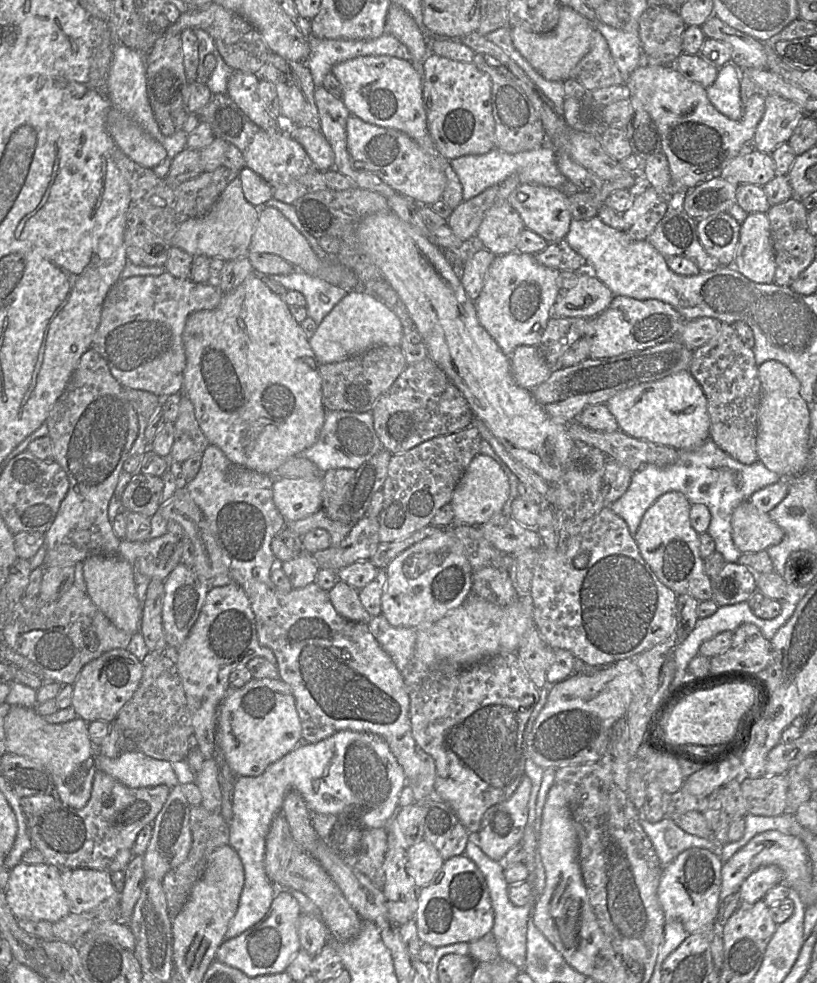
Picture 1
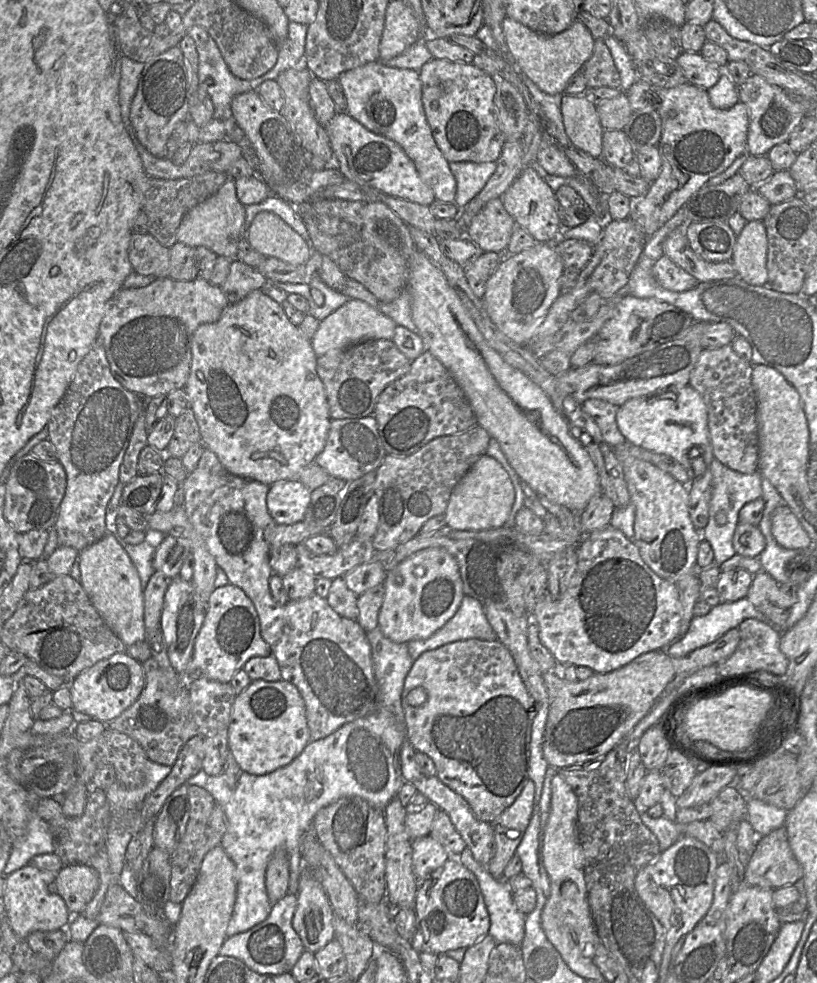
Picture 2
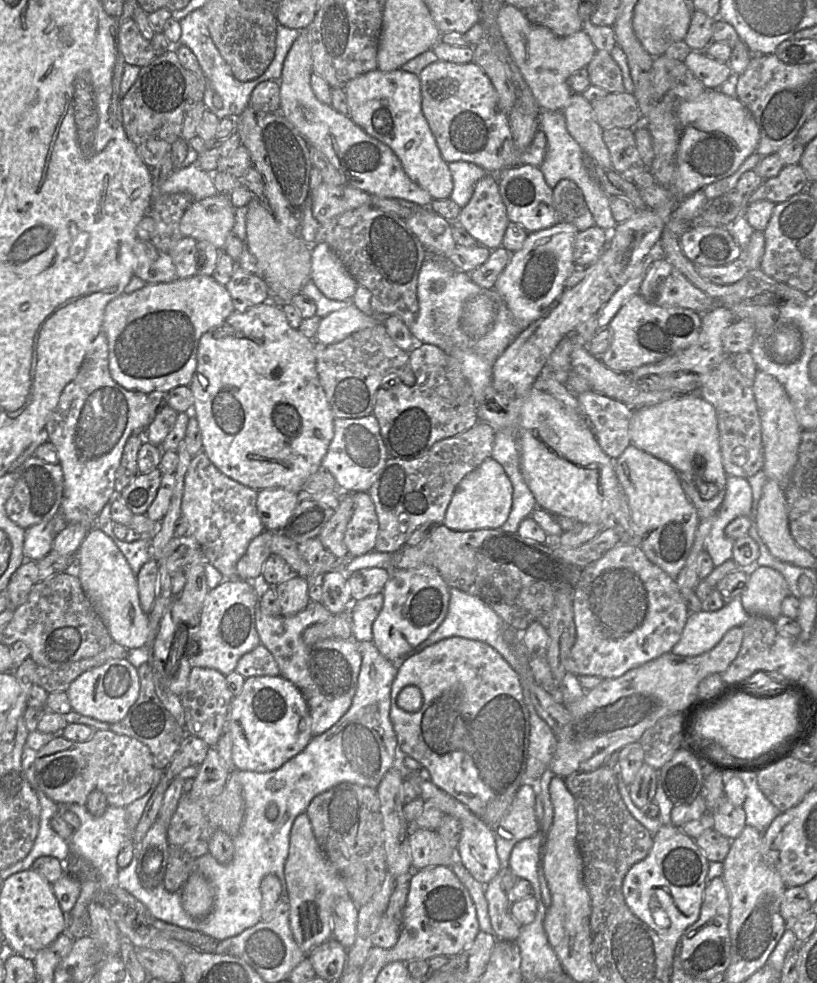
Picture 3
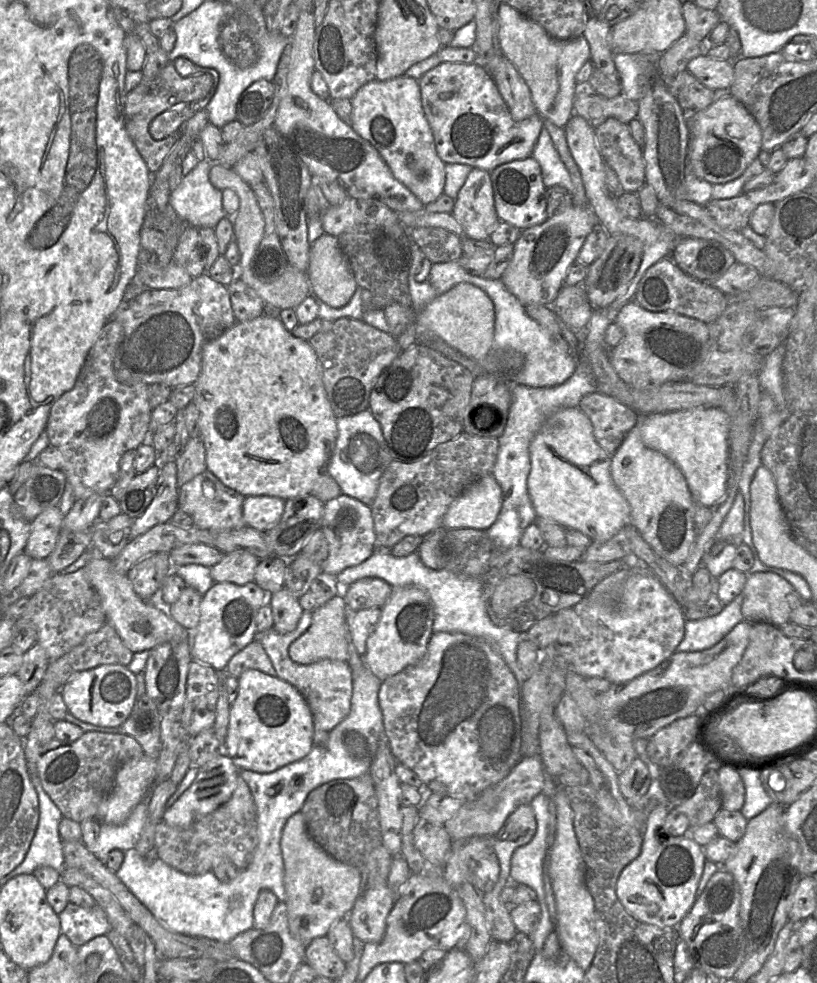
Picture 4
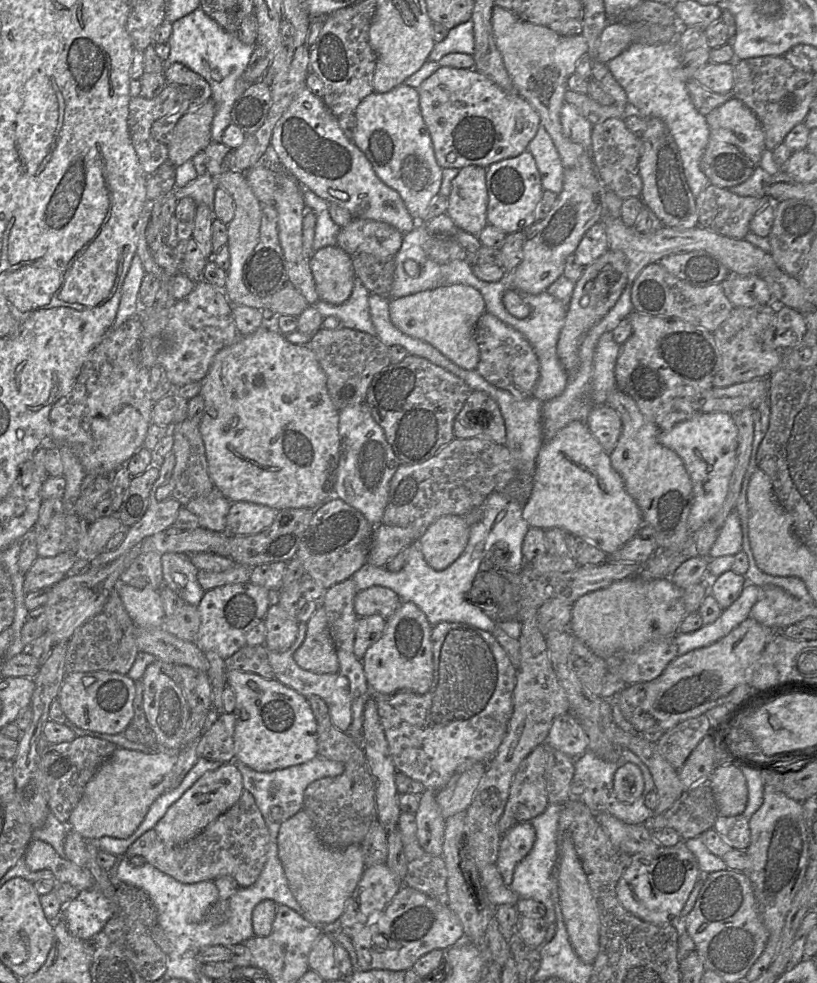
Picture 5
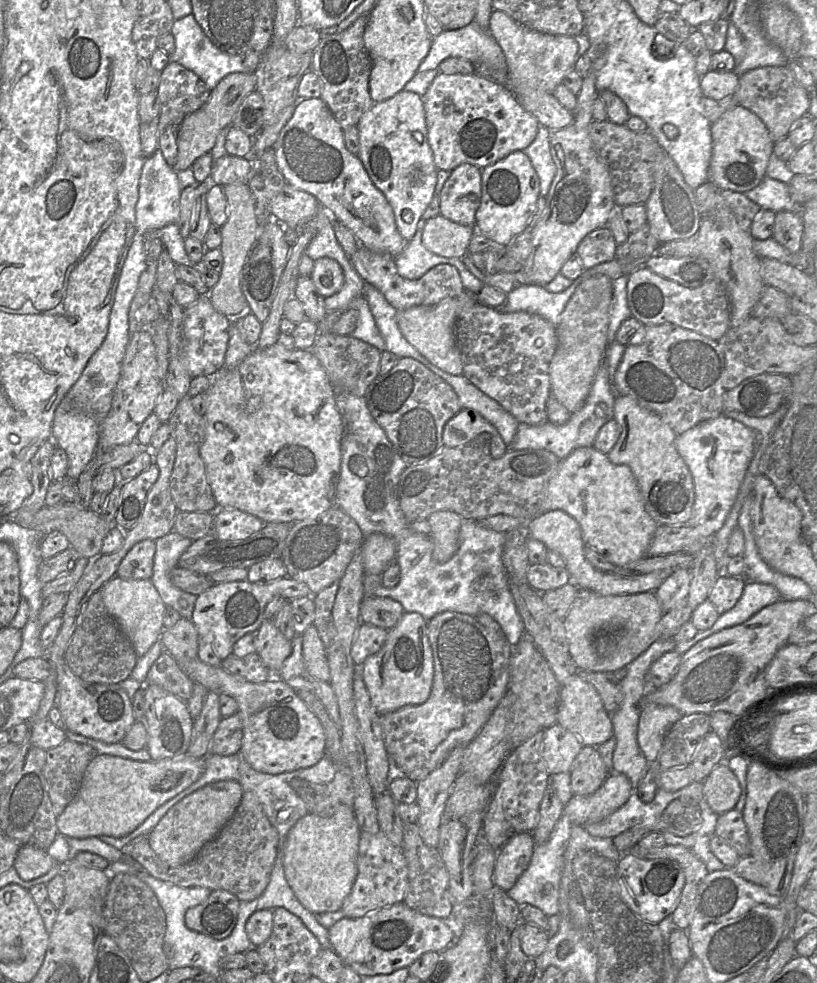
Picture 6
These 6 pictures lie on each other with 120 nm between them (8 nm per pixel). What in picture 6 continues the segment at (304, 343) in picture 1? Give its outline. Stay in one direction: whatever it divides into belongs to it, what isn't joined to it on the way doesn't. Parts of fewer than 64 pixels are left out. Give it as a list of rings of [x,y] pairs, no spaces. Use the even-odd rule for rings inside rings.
[[[277,342],[264,349],[254,348],[251,354],[238,366],[234,368],[223,366],[211,378],[211,384],[206,393],[208,394],[208,408],[204,415],[206,432],[200,448],[200,455],[204,461],[207,479],[218,507],[235,508],[247,512],[257,516],[265,523],[295,523],[306,519],[314,519],[336,505],[335,495],[341,467],[343,425],[336,407],[332,384],[312,349],[287,349]]]

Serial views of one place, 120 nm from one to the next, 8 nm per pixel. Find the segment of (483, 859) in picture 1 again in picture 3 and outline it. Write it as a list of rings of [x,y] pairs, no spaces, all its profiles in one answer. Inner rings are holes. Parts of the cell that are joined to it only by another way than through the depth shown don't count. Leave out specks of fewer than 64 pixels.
[[[461,860],[451,863],[450,869],[461,881],[461,883],[467,888],[472,898],[476,908],[476,915],[480,930],[485,933],[494,935],[488,913],[488,903],[485,898],[485,885],[473,878],[473,876],[462,864]]]

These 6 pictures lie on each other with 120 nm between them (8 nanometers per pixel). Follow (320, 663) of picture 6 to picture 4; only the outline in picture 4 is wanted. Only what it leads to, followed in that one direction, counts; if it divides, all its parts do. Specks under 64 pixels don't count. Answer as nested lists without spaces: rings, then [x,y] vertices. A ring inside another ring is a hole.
[[[334,596],[324,605],[312,611],[312,621],[309,628],[290,646],[290,659],[301,665],[309,665],[321,660],[335,660],[347,662],[348,645],[350,642],[348,631],[349,609],[342,596]]]

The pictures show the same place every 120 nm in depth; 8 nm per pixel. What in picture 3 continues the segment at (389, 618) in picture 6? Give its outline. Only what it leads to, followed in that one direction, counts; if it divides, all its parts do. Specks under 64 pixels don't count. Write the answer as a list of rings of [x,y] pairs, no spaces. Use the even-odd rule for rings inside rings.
[[[366,568],[347,575],[346,583],[352,602],[381,593],[391,573],[392,571],[382,568]]]

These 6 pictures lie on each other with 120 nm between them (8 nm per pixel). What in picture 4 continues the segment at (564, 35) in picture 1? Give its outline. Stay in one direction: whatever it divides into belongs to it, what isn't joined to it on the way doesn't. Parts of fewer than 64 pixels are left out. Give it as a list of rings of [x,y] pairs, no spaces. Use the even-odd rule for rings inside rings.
[[[501,3],[498,10],[498,39],[500,52],[515,66],[528,86],[537,113],[544,120],[564,128],[574,114],[576,74],[586,61],[590,61],[590,47],[587,40],[584,36],[558,40],[549,35],[538,23],[505,3]]]

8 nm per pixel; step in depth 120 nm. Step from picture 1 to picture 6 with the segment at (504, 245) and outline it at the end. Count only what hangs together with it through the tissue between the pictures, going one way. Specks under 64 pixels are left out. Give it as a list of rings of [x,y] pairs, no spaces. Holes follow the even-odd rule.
[[[461,164],[451,171],[440,193],[440,214],[464,226],[475,226],[476,212],[481,203],[482,169],[472,164]]]

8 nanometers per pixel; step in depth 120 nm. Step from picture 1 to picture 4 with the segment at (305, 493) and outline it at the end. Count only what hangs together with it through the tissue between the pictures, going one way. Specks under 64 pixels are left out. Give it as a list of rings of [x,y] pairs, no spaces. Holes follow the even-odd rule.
[[[248,496],[242,507],[245,526],[264,532],[277,524],[284,512],[285,501],[275,496]]]

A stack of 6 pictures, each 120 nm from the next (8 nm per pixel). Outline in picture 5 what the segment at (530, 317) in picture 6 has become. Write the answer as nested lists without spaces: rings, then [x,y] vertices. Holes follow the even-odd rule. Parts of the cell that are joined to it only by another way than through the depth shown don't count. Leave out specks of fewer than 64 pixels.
[[[485,312],[477,321],[475,339],[479,347],[480,360],[476,371],[491,385],[510,392],[517,399],[532,396],[539,378],[539,361],[529,341],[517,330],[502,322],[496,316]]]

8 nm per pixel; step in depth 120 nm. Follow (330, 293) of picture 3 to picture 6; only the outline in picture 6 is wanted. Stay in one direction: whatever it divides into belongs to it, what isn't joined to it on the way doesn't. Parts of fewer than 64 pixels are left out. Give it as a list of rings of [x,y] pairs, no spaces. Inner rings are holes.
[[[322,257],[314,261],[311,279],[319,293],[326,298],[342,289],[344,272],[336,260]]]

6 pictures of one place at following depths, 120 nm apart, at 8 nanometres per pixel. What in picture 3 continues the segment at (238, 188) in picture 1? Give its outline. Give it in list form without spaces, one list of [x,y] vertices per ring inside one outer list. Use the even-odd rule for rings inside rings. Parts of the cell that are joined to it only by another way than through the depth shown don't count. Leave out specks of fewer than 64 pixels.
[[[218,193],[194,201],[181,218],[180,231],[183,237],[194,238],[197,242],[208,241],[223,251],[234,224],[235,208],[229,195]]]

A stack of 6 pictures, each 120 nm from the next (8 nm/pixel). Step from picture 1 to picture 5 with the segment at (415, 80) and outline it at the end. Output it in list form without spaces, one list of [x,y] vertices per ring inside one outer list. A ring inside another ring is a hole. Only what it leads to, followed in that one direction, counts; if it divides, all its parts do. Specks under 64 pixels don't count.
[[[402,83],[386,93],[372,92],[355,110],[354,144],[366,155],[377,176],[403,199],[410,215],[424,220],[426,210],[439,194],[443,179],[428,128],[422,118],[418,89]]]

